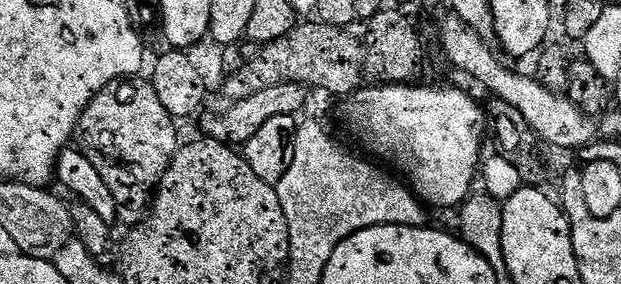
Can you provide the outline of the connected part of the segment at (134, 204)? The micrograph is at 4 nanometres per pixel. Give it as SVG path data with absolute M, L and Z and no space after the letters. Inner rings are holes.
M127 78L104 86L104 90L100 90L100 94L96 94L96 98L92 98L92 102L86 107L76 133L77 150L87 156L97 173L104 178L104 183L111 190L118 207L118 220L122 224L126 223L126 226L141 224L146 219L152 193L162 181L162 175L168 170L180 147L179 125L168 114L168 110L164 110L153 83L149 79L142 79Z

